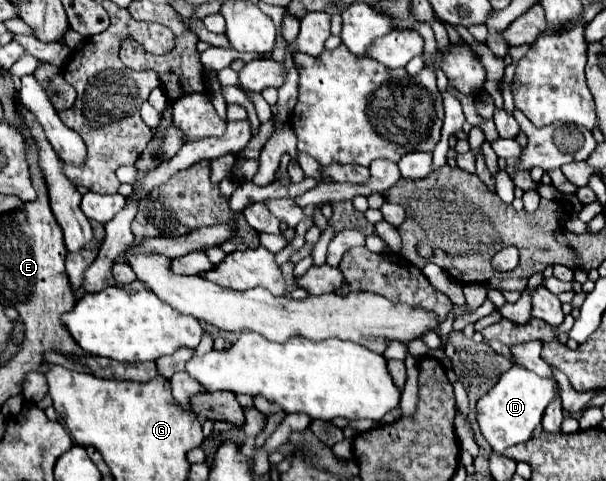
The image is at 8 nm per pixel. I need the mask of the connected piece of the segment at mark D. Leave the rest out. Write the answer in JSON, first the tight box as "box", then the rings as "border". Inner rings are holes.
{"box":[477,365,559,451],"border":[[[513,365],[501,375],[497,385],[489,389],[481,401],[477,401],[477,423],[483,437],[493,451],[505,451],[507,447],[525,443],[531,439],[533,429],[541,423],[547,405],[559,395],[559,383],[555,377],[539,377],[537,373]]]}

